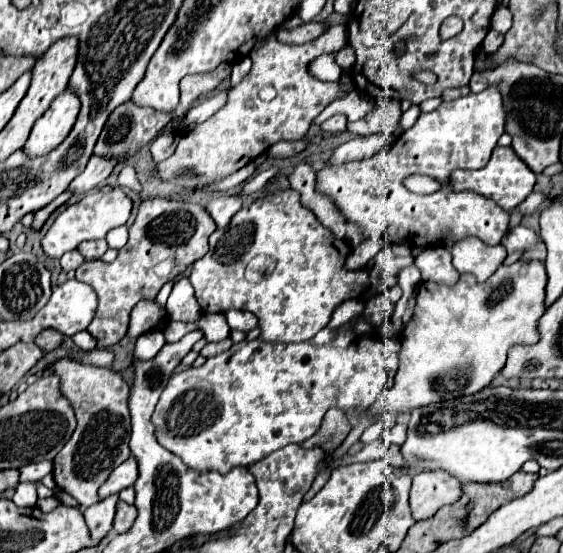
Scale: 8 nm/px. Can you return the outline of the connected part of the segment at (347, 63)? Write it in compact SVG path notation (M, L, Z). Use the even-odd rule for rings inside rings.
M345 46L345 48L337 54L336 60L343 70L350 70L355 64L355 52L351 50L351 46Z

